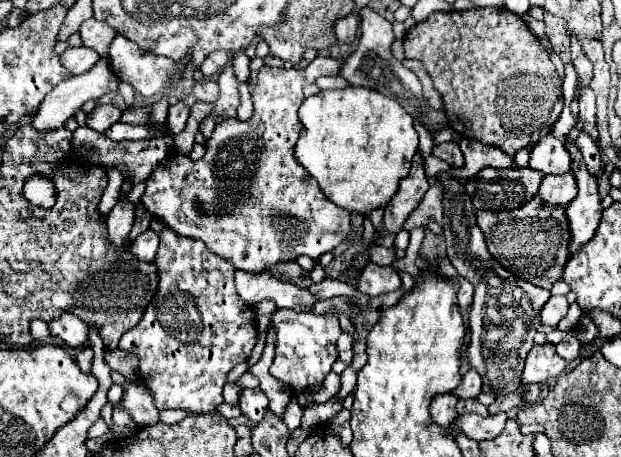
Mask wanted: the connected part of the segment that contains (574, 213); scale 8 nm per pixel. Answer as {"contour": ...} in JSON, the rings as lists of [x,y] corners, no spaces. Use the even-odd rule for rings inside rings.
{"contour":[[[569,144],[567,150],[573,158],[573,174],[579,186],[579,194],[565,208],[569,228],[571,228],[571,256],[573,256],[575,252],[579,252],[583,244],[587,244],[587,240],[595,236],[603,208],[597,190],[597,178],[587,172],[579,148],[575,144]]]}

